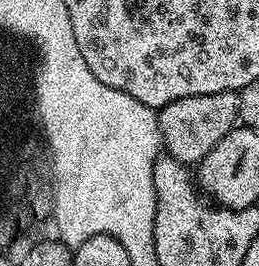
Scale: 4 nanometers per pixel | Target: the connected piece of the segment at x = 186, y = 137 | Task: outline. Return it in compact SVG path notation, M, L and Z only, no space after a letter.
M235 91L212 92L204 96L184 96L180 100L172 100L172 104L157 111L158 127L165 153L175 158L180 164L197 164L228 136L240 122L240 100Z

